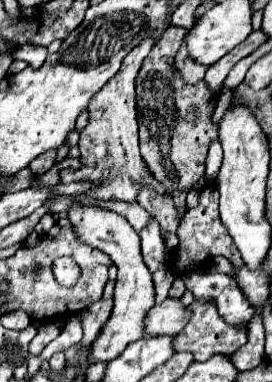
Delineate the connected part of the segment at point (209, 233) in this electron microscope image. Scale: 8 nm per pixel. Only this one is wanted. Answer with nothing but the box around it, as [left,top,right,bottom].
[177,190,243,274]

